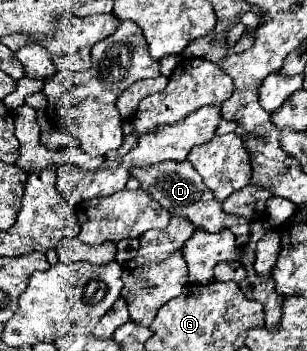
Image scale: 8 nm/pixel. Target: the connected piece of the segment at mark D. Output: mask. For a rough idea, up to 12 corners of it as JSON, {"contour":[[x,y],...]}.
{"contour":[[189,161],[131,175],[169,213],[207,233],[233,231],[239,249],[251,221],[223,213]]}

